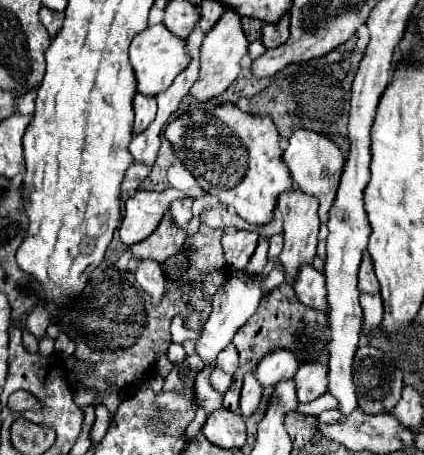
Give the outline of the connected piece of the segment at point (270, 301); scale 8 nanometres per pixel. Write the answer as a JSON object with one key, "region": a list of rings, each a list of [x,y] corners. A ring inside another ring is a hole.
{"region":[[[290,282],[280,284],[272,292],[268,292],[262,298],[262,304],[254,316],[236,332],[234,336],[234,346],[240,354],[240,366],[238,372],[234,374],[234,382],[224,394],[224,408],[236,410],[238,400],[240,400],[240,390],[242,390],[242,378],[246,372],[252,372],[258,362],[274,352],[274,350],[288,350],[292,352],[298,362],[316,362],[320,360],[322,354],[328,354],[328,342],[330,342],[330,326],[328,326],[328,310],[316,310],[316,308],[292,308],[294,302],[294,290]]]}

